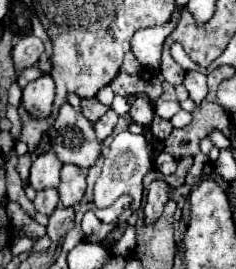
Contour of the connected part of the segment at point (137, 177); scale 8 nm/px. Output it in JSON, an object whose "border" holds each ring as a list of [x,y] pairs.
{"border":[[[119,132],[113,136],[113,142],[109,144],[109,150],[105,154],[103,170],[99,180],[95,182],[95,206],[105,208],[111,206],[121,194],[131,194],[133,202],[119,218],[111,223],[117,226],[126,222],[134,211],[139,210],[143,199],[143,176],[151,170],[151,150],[147,144],[147,138],[143,134],[131,134],[131,132]]]}

